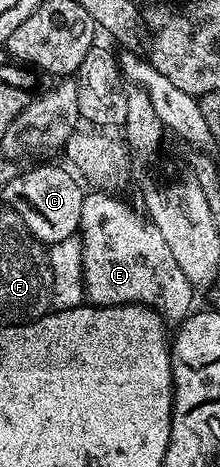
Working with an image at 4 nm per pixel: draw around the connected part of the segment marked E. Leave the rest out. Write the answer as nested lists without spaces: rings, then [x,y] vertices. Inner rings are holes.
[[[95,188],[83,195],[79,229],[83,245],[83,284],[86,301],[93,306],[142,304],[159,311],[168,323],[182,322],[193,310],[191,301],[194,300],[196,291],[191,281],[185,276],[185,272],[181,272],[177,259],[173,257],[173,251],[165,245],[165,239],[161,237],[161,232],[157,232],[154,224],[111,194],[114,193]]]

